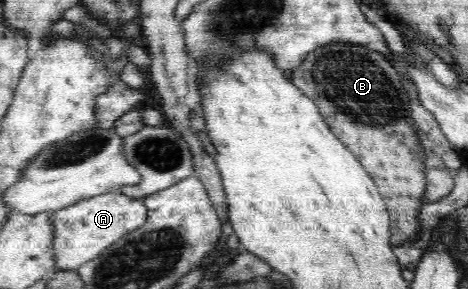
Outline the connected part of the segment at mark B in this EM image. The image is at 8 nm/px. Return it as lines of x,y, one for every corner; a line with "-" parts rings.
330,43
310,52
305,61
290,72
292,84
310,100
318,102
320,112
326,118
326,124
345,147
358,157
360,164
375,181
387,209
390,212
390,230
398,242
398,246
416,237
421,230
418,212
422,203
422,194
426,188
426,150
414,119
412,119
409,95
400,81
399,74
389,60
378,51
354,43

